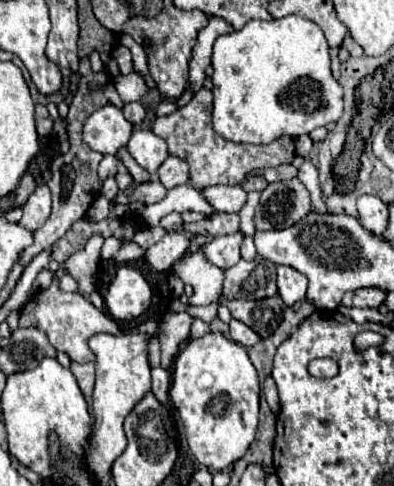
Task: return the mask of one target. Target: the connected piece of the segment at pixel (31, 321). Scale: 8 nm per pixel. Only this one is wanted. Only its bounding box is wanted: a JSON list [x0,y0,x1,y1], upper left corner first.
[19,281,131,363]

